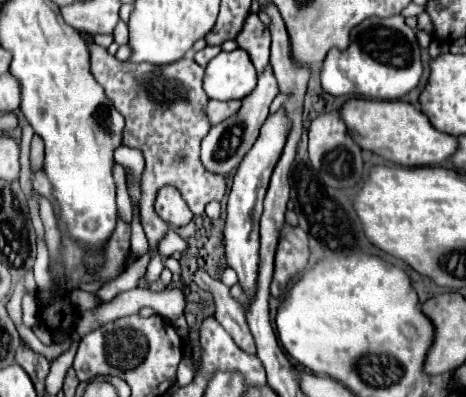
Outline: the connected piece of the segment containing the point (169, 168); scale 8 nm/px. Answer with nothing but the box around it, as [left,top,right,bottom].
[90,44,226,282]

